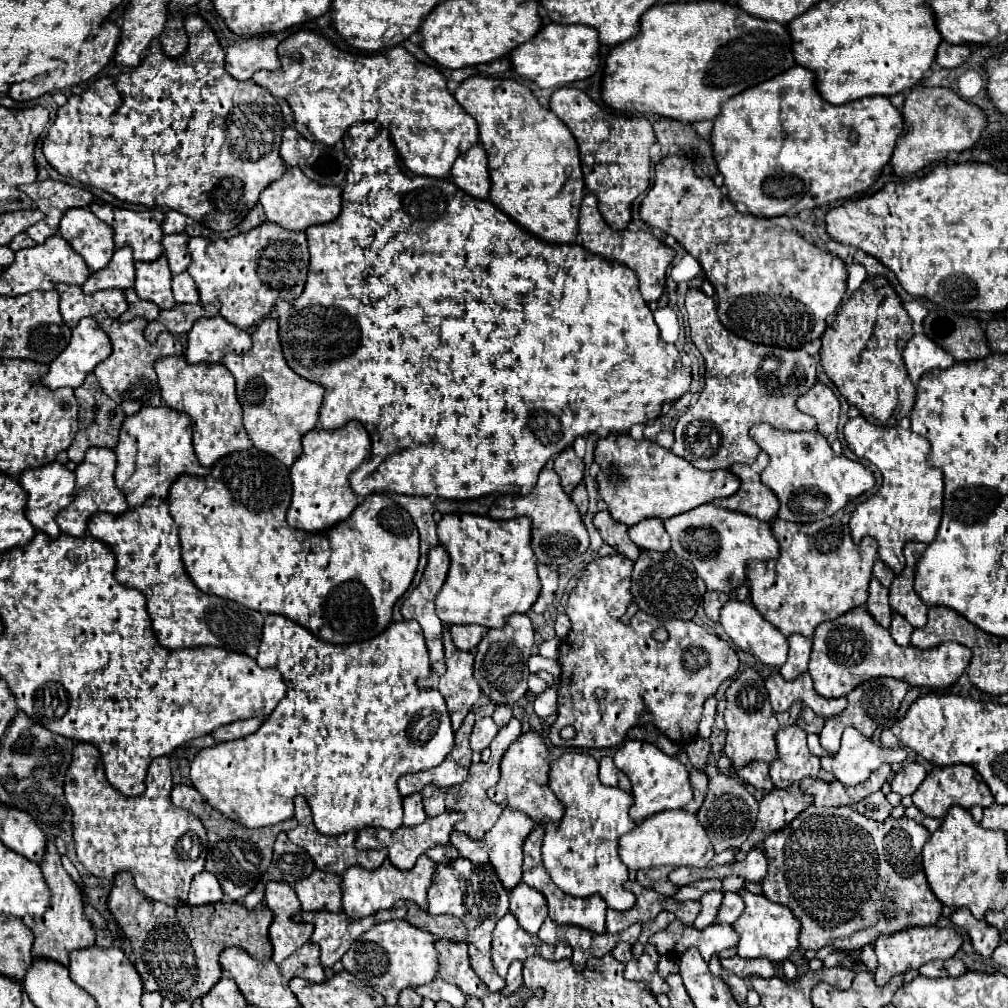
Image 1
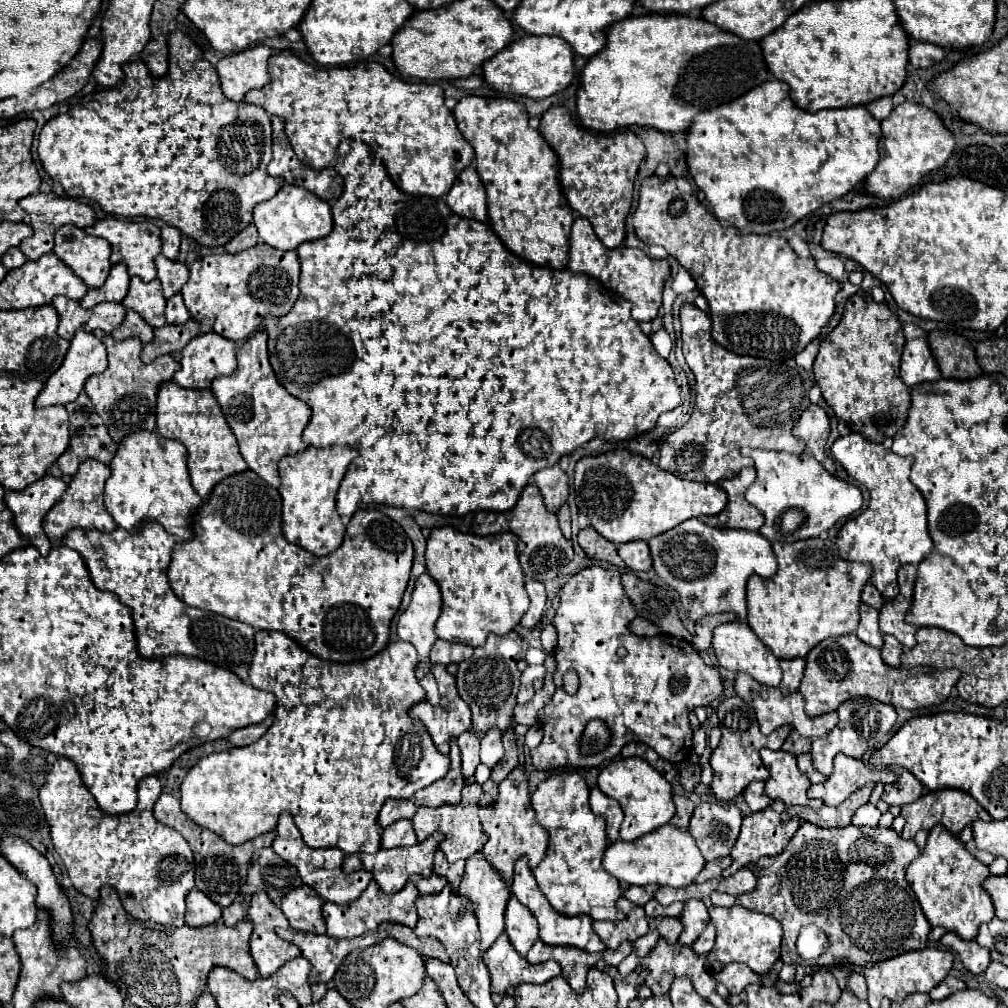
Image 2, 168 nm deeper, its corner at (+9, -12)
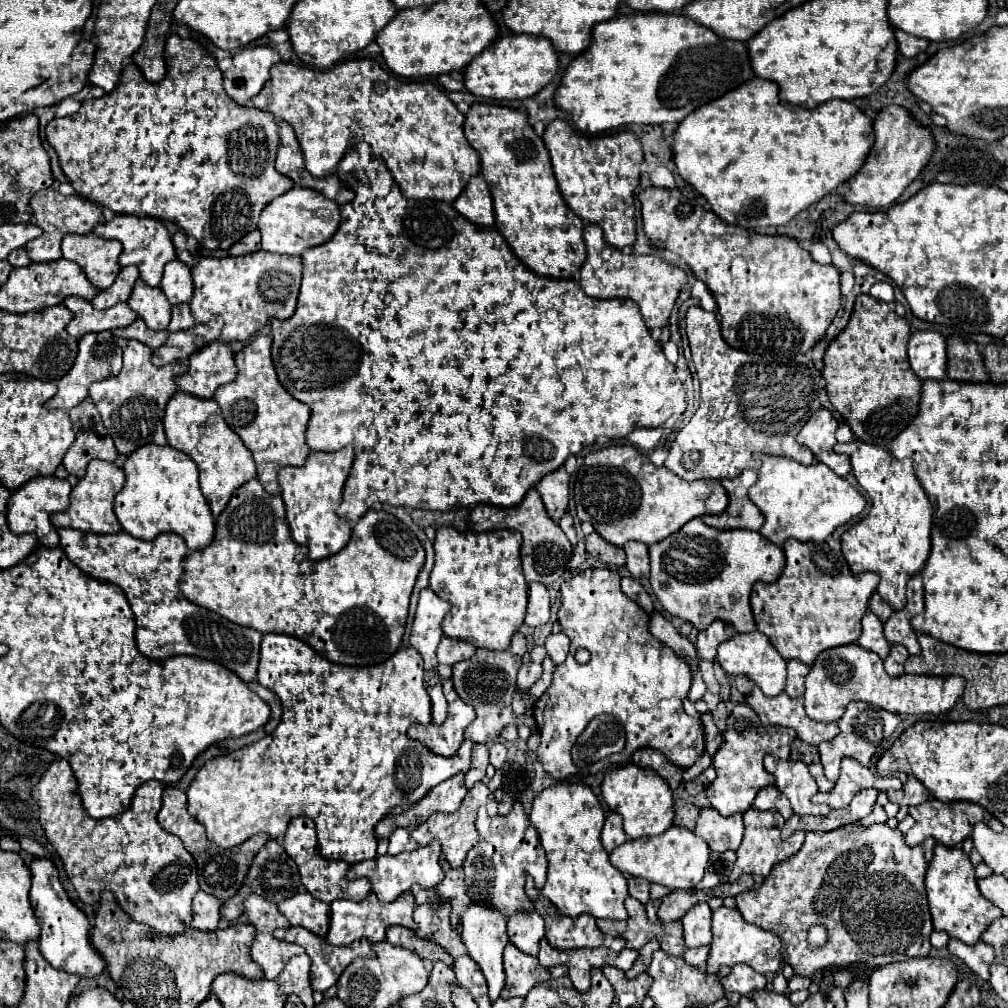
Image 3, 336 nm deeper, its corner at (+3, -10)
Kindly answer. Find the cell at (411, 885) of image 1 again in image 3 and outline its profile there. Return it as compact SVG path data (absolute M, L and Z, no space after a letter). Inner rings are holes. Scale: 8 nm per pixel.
M371 892L365 900L361 902L351 902L351 900L335 900L331 904L331 924L329 924L329 932L325 936L325 940L333 946L349 946L351 942L365 938L371 944L385 940L385 930L389 926L405 926L415 930L415 922L413 922L413 910L415 910L415 902L413 902L413 894L411 892L403 892L397 900L383 904L375 898L375 894Z

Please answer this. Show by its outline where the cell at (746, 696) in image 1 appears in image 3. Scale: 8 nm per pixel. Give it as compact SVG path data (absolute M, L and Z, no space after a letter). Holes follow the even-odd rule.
M739 704L727 718L723 736L725 736L725 744L713 756L713 768L717 772L717 778L715 782L709 784L705 794L711 808L715 808L719 814L723 816L731 816L737 812L743 814L751 808L759 788L775 784L775 778L767 774L763 768L763 758L769 754L771 734L769 734L769 728L761 724L759 716L749 706Z

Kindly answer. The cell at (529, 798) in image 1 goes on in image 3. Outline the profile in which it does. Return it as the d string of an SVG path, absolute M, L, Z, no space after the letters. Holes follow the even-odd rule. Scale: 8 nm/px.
M515 804L511 814L505 818L489 818L481 814L475 820L475 824L477 824L477 832L481 834L481 840L467 854L463 862L467 896L477 904L485 904L505 914L505 918L511 918L517 912L535 910L535 906L531 904L531 900L525 896L525 890L523 890L525 874L531 874L535 880L535 886L541 890L547 876L547 858L539 842L537 830L531 826L523 806Z

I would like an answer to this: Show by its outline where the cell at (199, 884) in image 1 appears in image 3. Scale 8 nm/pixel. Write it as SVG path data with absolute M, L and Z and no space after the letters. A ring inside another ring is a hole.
M199 890L193 898L193 922L191 922L191 926L197 930L205 930L205 932L215 930L219 920L221 920L219 908L221 908L221 900Z

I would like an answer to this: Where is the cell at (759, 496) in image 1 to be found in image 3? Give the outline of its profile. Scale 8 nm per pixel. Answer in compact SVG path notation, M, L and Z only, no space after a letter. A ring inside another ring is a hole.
M743 470L737 478L721 480L729 496L727 510L715 516L701 516L701 520L707 526L719 528L719 530L733 530L733 528L759 530L765 518L761 510L755 508L755 504L747 496L747 490L755 484L755 480L757 480L757 470Z

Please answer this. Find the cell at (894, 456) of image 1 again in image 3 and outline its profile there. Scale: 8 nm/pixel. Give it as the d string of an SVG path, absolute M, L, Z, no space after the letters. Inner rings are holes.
M861 440L837 444L833 450L851 458L851 468L857 482L873 500L871 512L841 536L841 552L853 574L879 574L881 582L877 592L893 610L901 610L905 602L907 580L915 576L929 558L929 534L933 516L931 502L915 476L913 462L897 460L887 450L865 444Z

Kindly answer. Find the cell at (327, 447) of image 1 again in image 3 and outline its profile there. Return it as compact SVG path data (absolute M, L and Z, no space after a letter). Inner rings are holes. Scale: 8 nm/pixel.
M341 448L335 454L327 452L313 452L299 468L283 468L279 470L279 486L281 486L281 498L285 502L287 522L291 536L297 544L309 548L311 560L323 560L327 556L337 554L343 546L347 546L351 538L351 526L343 518L335 514L335 510L341 504L343 484L349 476L351 464L353 464L353 448Z

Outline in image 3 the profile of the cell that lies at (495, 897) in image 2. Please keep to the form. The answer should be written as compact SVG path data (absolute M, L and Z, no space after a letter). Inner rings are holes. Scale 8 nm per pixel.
M471 904L467 908L467 912L463 912L461 916L461 938L463 944L467 948L467 954L479 964L487 986L489 986L489 1000L495 1002L499 998L499 992L503 990L503 982L505 982L505 972L503 972L503 948L507 946L509 938L507 938L507 928L505 928L507 920L503 918L501 912L495 912L487 906L479 906L479 904Z

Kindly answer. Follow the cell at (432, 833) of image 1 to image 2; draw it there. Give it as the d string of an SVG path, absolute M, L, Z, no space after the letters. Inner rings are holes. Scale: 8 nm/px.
M435 832L435 834L431 834L425 842L417 842L417 844L413 844L413 846L409 846L409 848L389 848L389 850L387 850L387 848L381 848L381 850L375 852L375 854L347 856L345 862L343 862L343 870L349 874L349 872L353 872L353 870L365 868L365 870L373 872L373 878L375 878L375 882L379 884L379 888L381 888L383 892L393 894L393 892L401 890L401 888L407 884L407 880L409 880L411 874L429 876L429 874L433 872L433 854L435 854L435 850L437 850L437 846L439 846L439 842L441 842L443 838L445 838L445 836L441 836L439 832Z

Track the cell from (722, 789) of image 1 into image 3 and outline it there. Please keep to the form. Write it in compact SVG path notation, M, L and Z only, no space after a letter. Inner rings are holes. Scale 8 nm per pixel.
M701 810L695 826L695 834L703 838L713 852L737 850L743 840L743 818L741 814L721 816L717 810Z

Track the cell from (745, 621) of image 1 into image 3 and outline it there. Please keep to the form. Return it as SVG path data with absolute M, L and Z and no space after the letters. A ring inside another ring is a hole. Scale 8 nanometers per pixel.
M759 630L749 632L749 634L735 634L731 640L723 642L717 650L717 662L721 664L721 668L727 674L731 674L731 676L741 676L743 674L749 680L753 680L763 690L763 694L767 694L767 696L777 696L785 688L785 676L787 676L785 664L787 662L773 648L769 638L765 638Z

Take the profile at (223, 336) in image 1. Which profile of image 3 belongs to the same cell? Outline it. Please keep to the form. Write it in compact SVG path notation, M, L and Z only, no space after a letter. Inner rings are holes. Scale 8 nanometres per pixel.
M217 340L191 354L187 374L179 376L175 384L187 394L209 400L219 386L229 384L235 376L237 366L233 362L233 352L227 342Z

